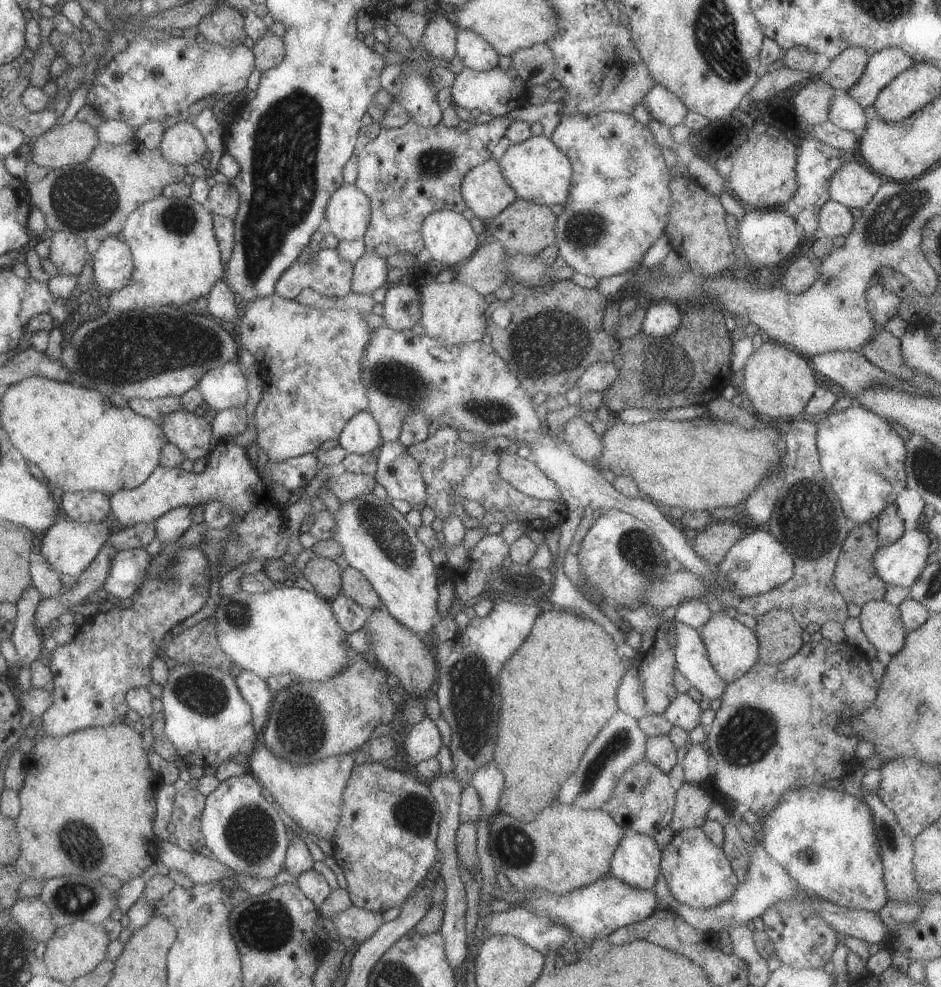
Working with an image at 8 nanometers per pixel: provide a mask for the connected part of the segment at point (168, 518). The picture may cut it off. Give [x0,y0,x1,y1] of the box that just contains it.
[154,507,193,544]

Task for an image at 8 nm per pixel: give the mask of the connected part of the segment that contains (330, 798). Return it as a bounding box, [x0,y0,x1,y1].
[247,738,354,842]

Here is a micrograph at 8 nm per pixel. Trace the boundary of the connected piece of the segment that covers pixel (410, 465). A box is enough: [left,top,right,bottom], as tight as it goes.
[374,440,425,511]

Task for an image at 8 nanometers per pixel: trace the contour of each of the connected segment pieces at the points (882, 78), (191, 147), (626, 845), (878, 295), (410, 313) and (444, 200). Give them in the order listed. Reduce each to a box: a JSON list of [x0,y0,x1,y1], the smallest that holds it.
[[846,47,914,109],[158,120,207,167],[610,832,660,889],[864,283,900,326],[381,279,420,331],[354,115,511,259]]

